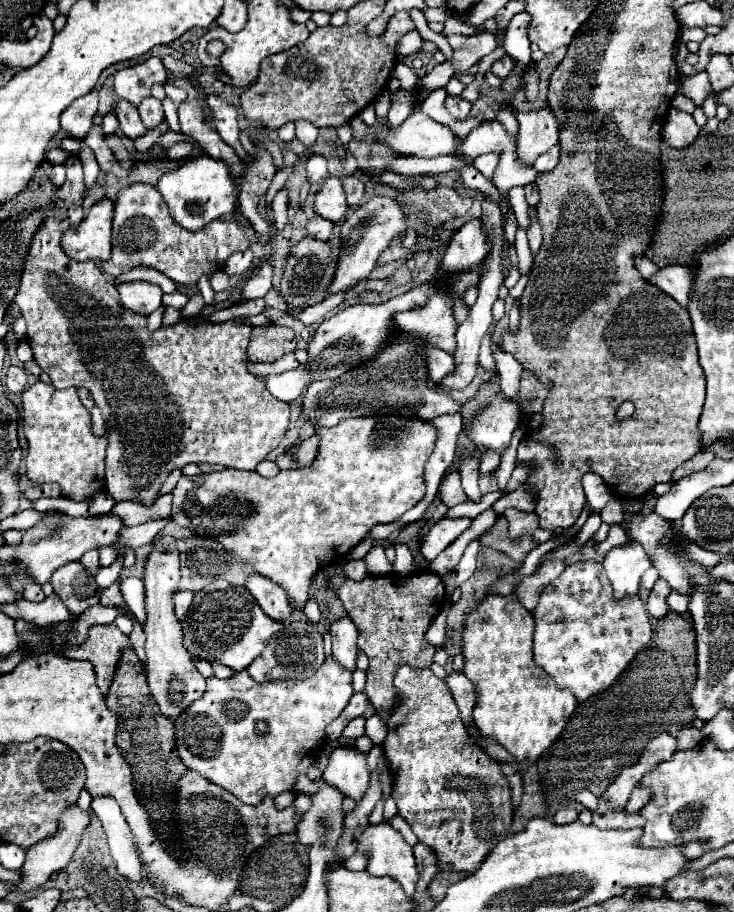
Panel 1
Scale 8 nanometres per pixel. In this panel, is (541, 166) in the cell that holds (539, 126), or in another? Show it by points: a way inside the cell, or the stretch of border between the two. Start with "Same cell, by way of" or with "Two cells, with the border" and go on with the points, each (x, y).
Two cells, with the border (533, 166), (540, 154), (551, 150), (556, 144), (559, 144)

